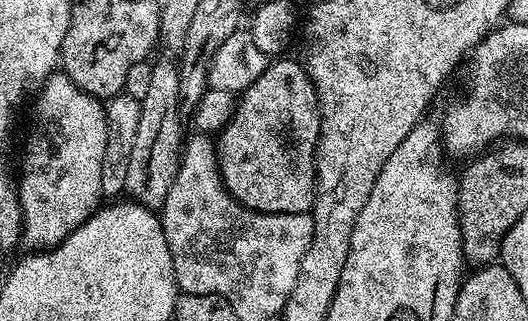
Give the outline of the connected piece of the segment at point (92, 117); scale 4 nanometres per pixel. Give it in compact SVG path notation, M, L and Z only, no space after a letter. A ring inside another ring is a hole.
M54 74L41 85L33 104L33 129L25 148L25 173L19 176L19 195L23 213L23 244L29 250L53 248L63 242L87 218L102 207L101 175L103 150L107 150L107 118L105 104L84 92L71 78Z

